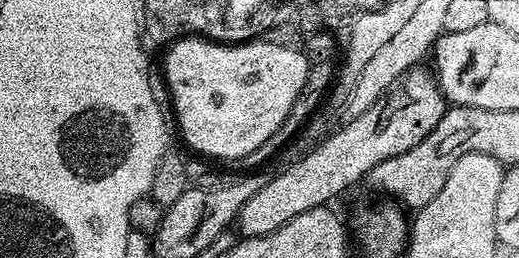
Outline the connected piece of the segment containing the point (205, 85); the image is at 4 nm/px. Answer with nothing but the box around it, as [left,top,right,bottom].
[166,38,310,162]

